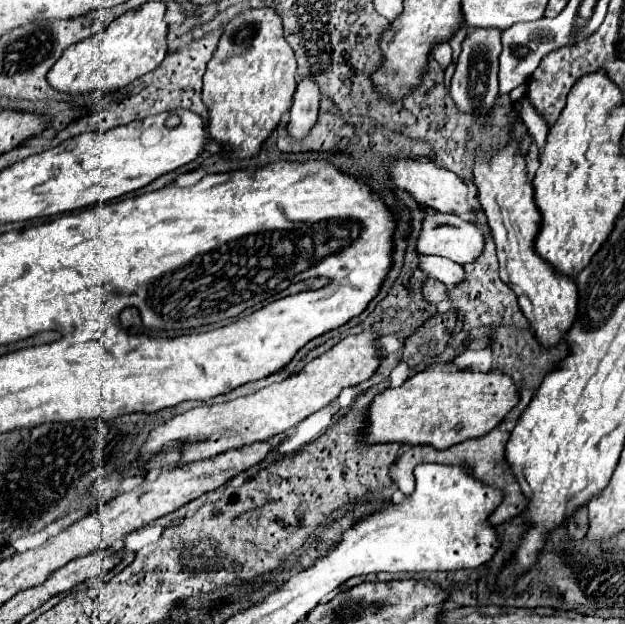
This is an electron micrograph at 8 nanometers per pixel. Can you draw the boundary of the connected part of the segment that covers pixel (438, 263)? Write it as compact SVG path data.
M418 255L418 267L420 267L426 275L430 275L430 277L446 283L446 285L454 285L454 283L458 283L460 279L464 279L464 269L462 269L462 265L458 265L458 263L450 261L450 259L444 259L444 257Z

